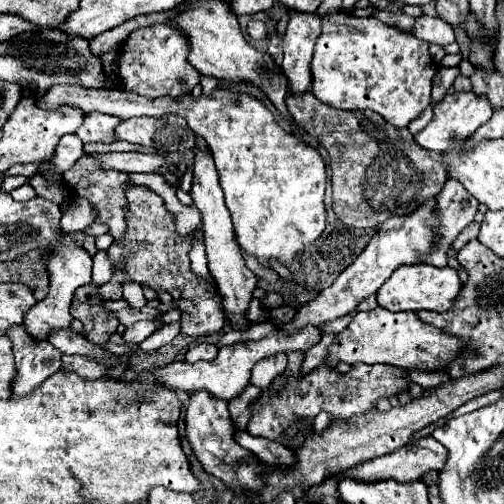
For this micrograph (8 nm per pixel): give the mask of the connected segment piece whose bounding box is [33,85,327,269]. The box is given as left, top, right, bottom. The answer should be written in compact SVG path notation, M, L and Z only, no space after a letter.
M57 85L55 89L49 89L43 97L39 97L39 93L35 93L35 91L33 91L33 95L37 97L37 101L43 109L57 109L59 105L71 105L71 107L83 109L85 113L99 111L99 113L117 115L121 119L131 119L131 117L139 117L139 115L159 117L159 111L175 111L181 117L185 117L189 127L197 135L201 135L211 149L211 155L213 155L213 161L215 161L215 167L219 173L219 185L225 193L225 205L231 211L235 235L237 235L241 249L247 255L257 257L259 265L265 269L273 269L271 267L273 261L289 267L297 259L299 251L303 251L303 247L315 243L325 229L325 219L327 219L325 163L323 163L321 155L313 147L305 145L303 141L293 137L291 133L283 131L275 123L275 117L271 115L271 111L261 101L249 97L247 93L233 93L231 89L215 89L211 95L199 95L197 99L193 99L189 95L185 95L183 99L171 99L171 97L149 99L143 95L117 91L117 89L101 91L101 89L75 89L75 85Z

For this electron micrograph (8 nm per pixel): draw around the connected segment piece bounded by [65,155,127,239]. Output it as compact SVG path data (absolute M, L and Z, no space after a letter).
M81 157L65 175L65 183L77 197L85 197L93 203L97 209L97 221L103 221L109 225L109 233L119 239L119 235L125 233L125 189L127 189L127 175L119 171L103 171L95 169L91 165L91 157Z

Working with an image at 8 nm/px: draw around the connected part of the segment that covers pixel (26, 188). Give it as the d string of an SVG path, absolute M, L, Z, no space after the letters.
M25 183L25 185L17 187L17 189L13 189L9 195L11 195L13 199L17 199L17 201L29 201L29 199L35 197L35 189L33 189L29 183Z

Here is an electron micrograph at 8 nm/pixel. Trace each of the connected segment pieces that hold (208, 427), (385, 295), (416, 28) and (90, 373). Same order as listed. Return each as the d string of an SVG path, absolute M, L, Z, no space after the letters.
M195 391L189 395L189 405L185 409L185 429L187 429L187 441L197 455L197 459L203 463L203 469L219 477L223 483L227 483L233 491L247 491L247 493L259 493L265 485L263 481L263 467L255 461L255 457L243 449L235 439L235 427L229 417L227 401L215 399L207 391Z
M427 263L403 265L403 267L395 269L395 273L377 291L377 301L379 301L381 307L385 307L389 311L427 309L427 311L443 313L443 311L451 309L451 303L457 297L459 289L461 289L461 281L459 281L459 275L457 275L457 271L453 267L439 269L439 267L431 267Z
M429 15L417 17L413 25L413 35L435 45L449 45L455 41L453 27L441 17L429 17Z
M63 355L63 369L69 369L69 371L73 369L75 373L79 373L85 379L97 379L97 377L105 377L109 367L99 361L91 361L89 357Z

